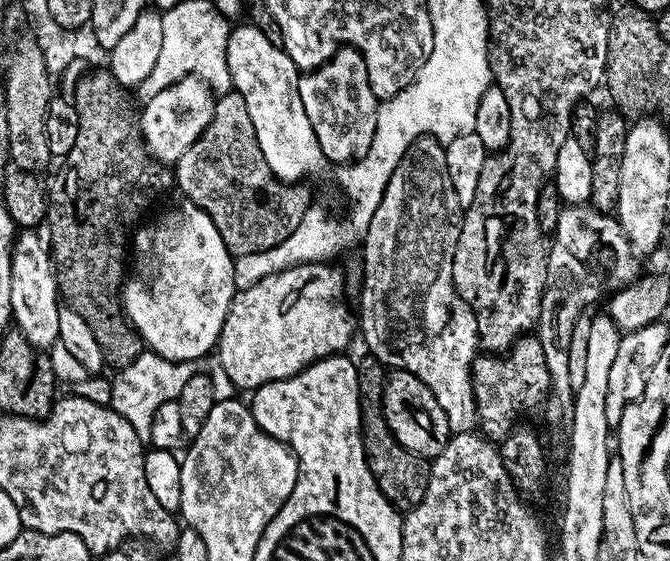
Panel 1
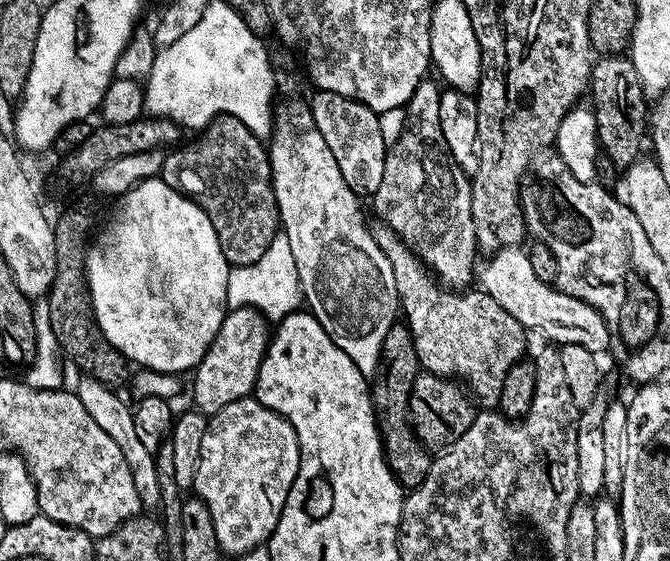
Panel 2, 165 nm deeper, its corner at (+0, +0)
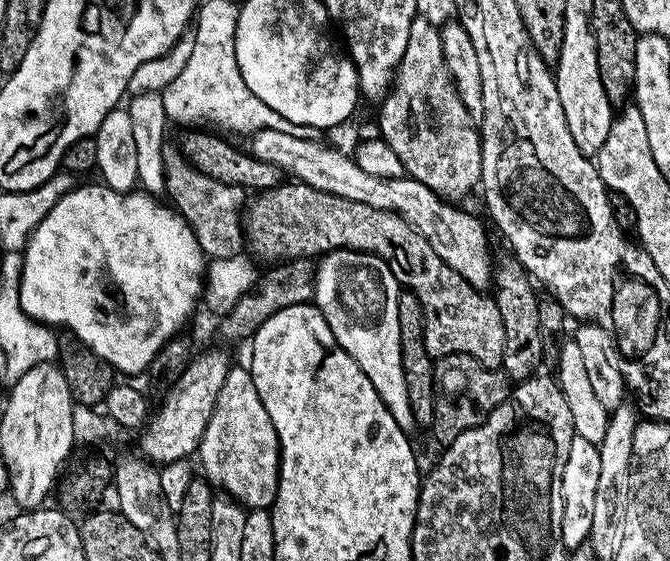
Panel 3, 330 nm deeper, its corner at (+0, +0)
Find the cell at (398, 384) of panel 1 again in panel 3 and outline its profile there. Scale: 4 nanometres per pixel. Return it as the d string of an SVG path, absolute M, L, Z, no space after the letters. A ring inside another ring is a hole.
M461 352L439 357L432 365L432 380L436 384L436 405L430 431L440 446L452 444L458 434L477 428L510 395L510 381L500 368L488 368Z

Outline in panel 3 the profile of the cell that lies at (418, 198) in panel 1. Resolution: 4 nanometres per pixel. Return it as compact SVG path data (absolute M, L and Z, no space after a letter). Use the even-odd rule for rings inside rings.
M421 18L410 26L410 38L406 42L406 54L396 67L396 79L383 100L379 101L380 132L383 141L401 159L405 173L412 179L430 186L441 194L468 192L480 182L482 154L480 153L480 130L477 121L466 110L462 98L446 66L446 54L442 50L440 28Z

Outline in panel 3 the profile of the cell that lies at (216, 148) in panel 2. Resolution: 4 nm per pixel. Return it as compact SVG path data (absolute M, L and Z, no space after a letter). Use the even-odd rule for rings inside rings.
M172 142L165 143L162 162L166 174L167 199L171 207L192 227L194 238L205 257L232 258L243 253L246 248L246 228L242 223L242 209L246 204L245 189L214 182L214 178L198 171Z

